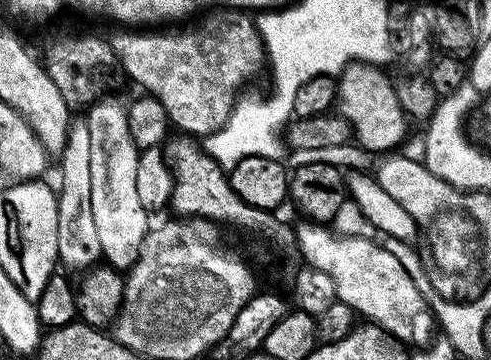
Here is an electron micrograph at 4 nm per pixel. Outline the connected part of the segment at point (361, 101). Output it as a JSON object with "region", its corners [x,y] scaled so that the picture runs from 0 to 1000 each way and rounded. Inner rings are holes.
{"region":[[[713,175],[684,222],[682,308],[713,342],[723,397],[752,419],[792,425],[825,386],[829,317],[809,278],[802,222],[792,222],[776,197],[782,194],[774,183],[756,175]]]}

